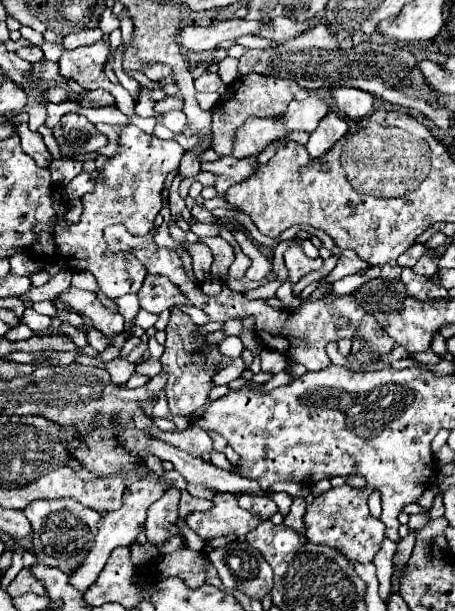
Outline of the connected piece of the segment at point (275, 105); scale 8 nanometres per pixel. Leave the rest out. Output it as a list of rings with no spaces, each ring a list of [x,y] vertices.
[[[248,74],[248,76],[240,76],[236,78],[232,84],[228,84],[228,90],[220,96],[218,104],[212,108],[212,150],[220,156],[230,154],[232,150],[232,142],[236,136],[236,128],[242,126],[248,118],[256,116],[256,118],[272,118],[272,116],[280,116],[286,106],[292,100],[304,100],[308,98],[308,90],[298,86],[292,80],[282,80],[282,78],[270,78],[270,76],[262,76],[262,74]]]

